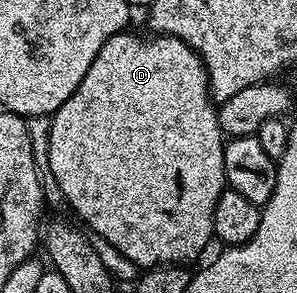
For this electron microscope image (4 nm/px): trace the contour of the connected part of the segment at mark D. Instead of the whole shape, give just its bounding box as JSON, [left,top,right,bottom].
[48,30,227,270]

